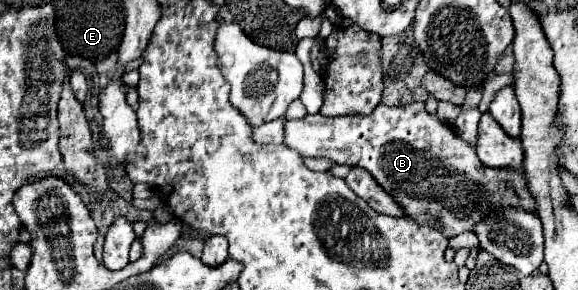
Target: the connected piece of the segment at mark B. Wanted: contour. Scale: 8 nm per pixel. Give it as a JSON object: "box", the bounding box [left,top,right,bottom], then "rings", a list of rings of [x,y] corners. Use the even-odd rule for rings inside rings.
{"box":[285,102,535,236],"rings":[[[413,102],[401,108],[389,108],[389,106],[377,106],[369,116],[341,116],[341,118],[327,118],[321,114],[305,116],[303,120],[287,120],[285,122],[285,144],[293,150],[297,150],[303,158],[329,158],[335,164],[347,164],[347,166],[361,166],[365,168],[413,218],[417,224],[423,226],[435,226],[437,222],[443,226],[443,234],[457,236],[465,230],[471,230],[483,216],[489,212],[497,212],[503,208],[525,208],[535,210],[535,200],[531,192],[527,190],[527,182],[521,170],[497,170],[487,168],[477,158],[475,150],[463,142],[451,126],[443,124],[437,116],[431,116],[425,112],[421,102]]]}

